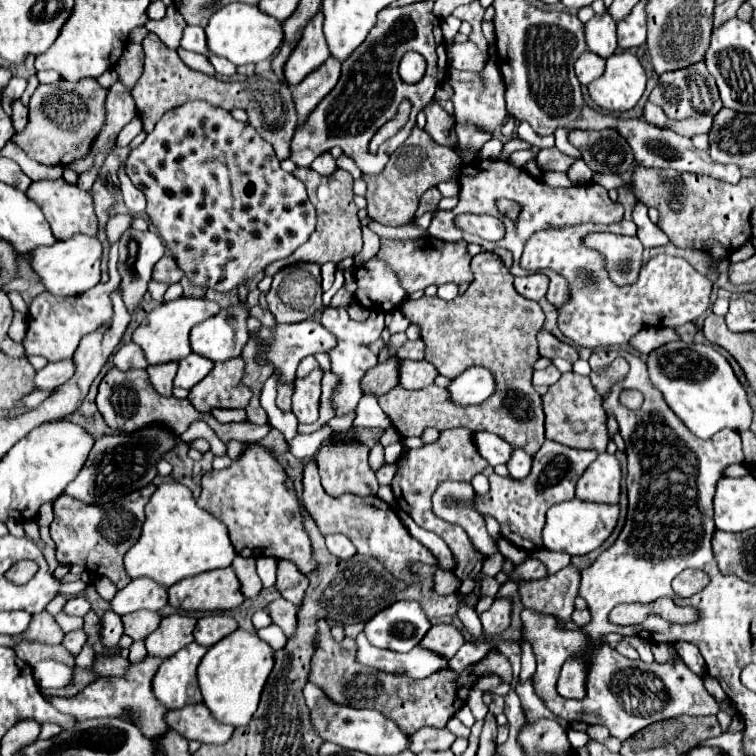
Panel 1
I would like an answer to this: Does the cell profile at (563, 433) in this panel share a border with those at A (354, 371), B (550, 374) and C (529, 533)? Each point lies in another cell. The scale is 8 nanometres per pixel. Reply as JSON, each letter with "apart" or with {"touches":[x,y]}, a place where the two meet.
{"A":"apart","B":{"touches":[555,381]},"C":{"touches":[570,446]}}

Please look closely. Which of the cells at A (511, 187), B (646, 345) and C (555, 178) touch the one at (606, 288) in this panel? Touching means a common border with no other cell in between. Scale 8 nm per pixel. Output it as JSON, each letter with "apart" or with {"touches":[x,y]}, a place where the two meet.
{"A":{"touches":[562,227]},"B":{"touches":[650,326]},"C":"apart"}

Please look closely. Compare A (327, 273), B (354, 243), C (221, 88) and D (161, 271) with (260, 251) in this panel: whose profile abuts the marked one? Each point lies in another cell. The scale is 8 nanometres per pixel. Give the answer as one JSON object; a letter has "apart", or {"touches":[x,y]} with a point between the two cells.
{"A":"apart","B":{"touches":[315,221]},"C":{"touches":[185,103]},"D":{"touches":[175,263]}}

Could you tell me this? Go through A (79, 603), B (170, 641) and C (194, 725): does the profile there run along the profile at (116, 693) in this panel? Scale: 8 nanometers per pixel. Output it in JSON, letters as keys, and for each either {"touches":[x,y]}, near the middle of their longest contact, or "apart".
{"A":"apart","B":{"touches":[155,656]},"C":{"touches":[164,720]}}

